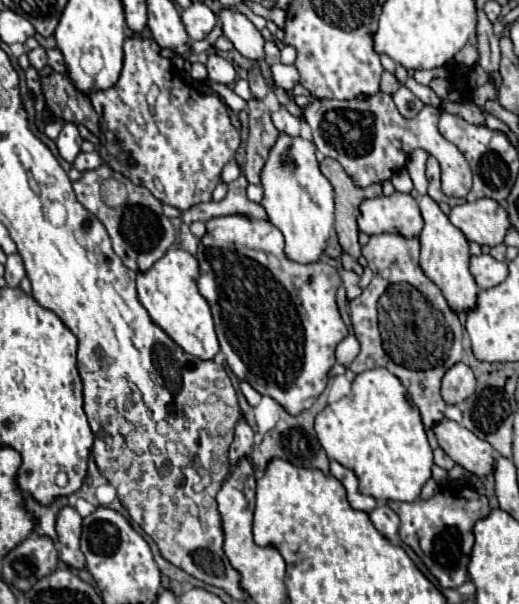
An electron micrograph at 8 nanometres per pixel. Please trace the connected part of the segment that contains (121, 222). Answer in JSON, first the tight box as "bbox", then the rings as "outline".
{"bbox":[74,163,176,271],"outline":[[[102,163],[98,169],[92,171],[84,171],[82,179],[78,179],[74,183],[74,191],[78,201],[90,211],[94,213],[106,227],[110,239],[112,239],[112,247],[114,253],[122,259],[122,263],[136,271],[148,271],[174,243],[176,239],[176,231],[172,221],[162,213],[162,203],[142,185],[134,185],[126,179],[126,187],[128,187],[128,201],[122,207],[108,207],[102,197],[100,197],[100,183],[108,177],[116,177],[114,169],[110,169],[106,163]]]}

